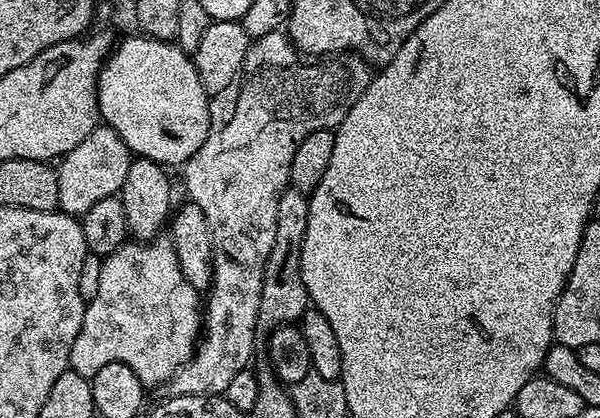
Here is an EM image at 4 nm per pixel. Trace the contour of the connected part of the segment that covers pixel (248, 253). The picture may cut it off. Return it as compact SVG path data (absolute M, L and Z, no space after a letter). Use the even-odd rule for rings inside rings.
M279 30L257 37L250 45L248 54L244 58L244 66L237 78L224 90L210 96L208 138L204 138L204 146L200 146L200 150L196 150L196 154L192 154L192 158L186 161L181 172L183 171L182 176L186 179L186 192L190 195L187 197L196 206L200 206L200 210L204 210L204 218L208 222L208 230L214 243L214 278L210 281L208 295L204 300L204 331L201 333L200 343L195 347L194 355L186 365L171 378L168 385L170 396L221 396L228 390L228 382L232 382L232 377L251 367L250 359L254 356L254 339L260 336L258 311L264 286L264 266L268 262L268 254L272 254L272 242L276 242L276 205L280 203L280 194L290 184L292 158L296 154L296 146L300 146L300 142L304 142L304 138L308 138L308 134L312 134L316 130L321 128L337 129L338 123L346 117L348 110L352 110L352 106L360 98L360 94L364 94L371 79L371 65L367 64L362 57L355 56L353 52L330 54L325 58L304 58L303 53L299 52L290 41L289 35L285 31Z

